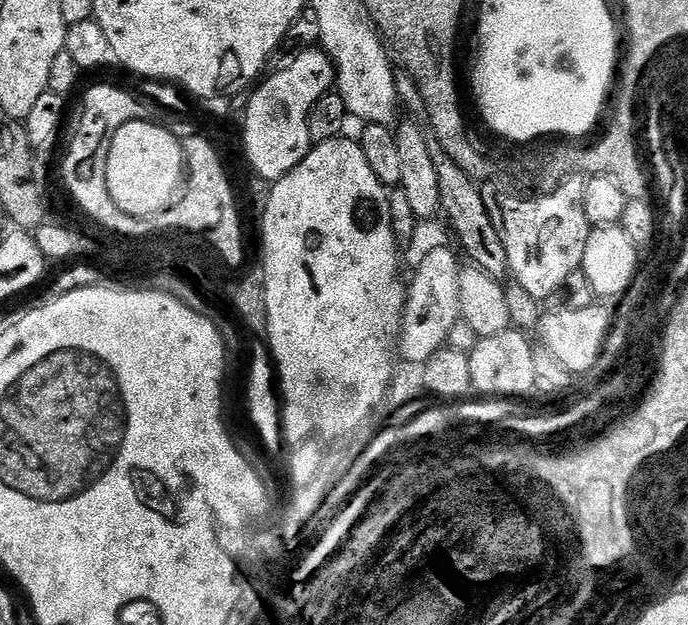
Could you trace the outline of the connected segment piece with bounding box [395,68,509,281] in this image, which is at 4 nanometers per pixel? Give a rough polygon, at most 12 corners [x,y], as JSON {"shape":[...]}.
{"shape":[[407,69],[395,71],[438,175],[440,207],[463,255],[498,281],[506,246],[483,191],[446,153]]}

